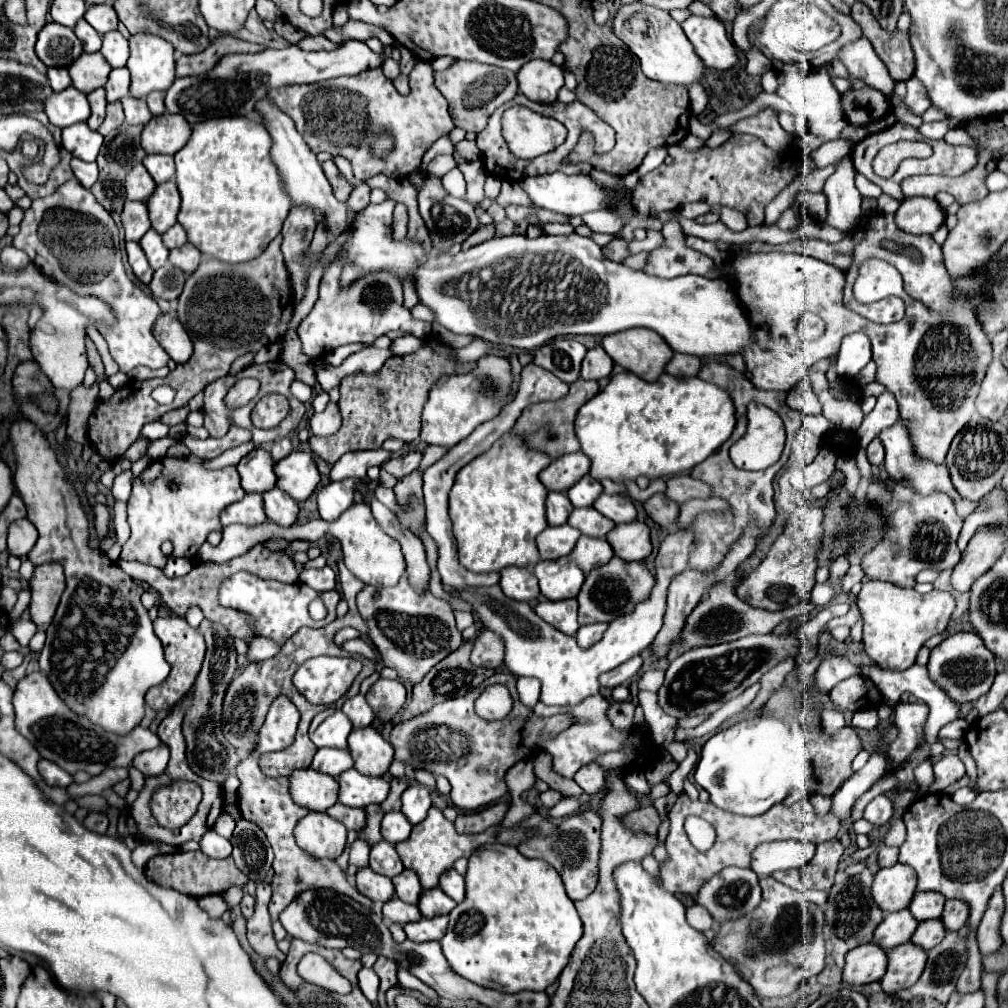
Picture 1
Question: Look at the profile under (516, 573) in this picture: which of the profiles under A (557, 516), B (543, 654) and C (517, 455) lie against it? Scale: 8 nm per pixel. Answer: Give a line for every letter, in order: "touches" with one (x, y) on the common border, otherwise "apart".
A: apart
B: touches (509, 596)
C: touches (515, 566)

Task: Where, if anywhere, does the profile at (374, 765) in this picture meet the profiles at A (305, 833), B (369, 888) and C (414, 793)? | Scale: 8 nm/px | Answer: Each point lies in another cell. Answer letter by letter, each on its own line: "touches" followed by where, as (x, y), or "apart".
A: apart
B: apart
C: apart

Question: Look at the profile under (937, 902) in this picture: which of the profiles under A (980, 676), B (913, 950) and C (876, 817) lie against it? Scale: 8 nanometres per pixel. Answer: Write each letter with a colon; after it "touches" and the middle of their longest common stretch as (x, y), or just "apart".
A: apart
B: apart
C: apart

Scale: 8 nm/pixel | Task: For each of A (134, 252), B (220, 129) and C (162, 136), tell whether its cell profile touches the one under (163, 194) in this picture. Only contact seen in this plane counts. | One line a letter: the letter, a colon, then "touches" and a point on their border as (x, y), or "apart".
A: apart
B: touches (180, 200)
C: apart

